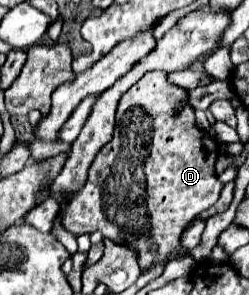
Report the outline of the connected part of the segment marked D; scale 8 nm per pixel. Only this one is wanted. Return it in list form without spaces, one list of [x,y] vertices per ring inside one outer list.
[[[151,71],[143,75],[119,101],[117,107],[117,121],[115,121],[115,137],[101,147],[93,165],[89,167],[89,175],[85,185],[71,193],[65,209],[61,213],[61,223],[73,235],[89,235],[97,231],[97,225],[119,225],[133,233],[141,233],[139,239],[119,239],[113,241],[127,243],[129,247],[137,249],[141,269],[145,271],[155,261],[167,257],[179,243],[179,235],[185,225],[199,215],[201,211],[209,209],[217,203],[223,183],[217,179],[215,161],[219,157],[219,143],[203,133],[195,123],[193,109],[185,107],[179,115],[175,115],[175,105],[183,99],[185,91],[167,83],[163,71]]]

